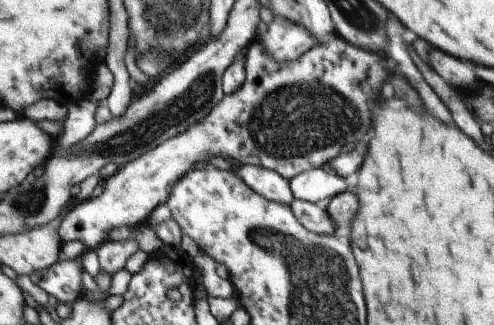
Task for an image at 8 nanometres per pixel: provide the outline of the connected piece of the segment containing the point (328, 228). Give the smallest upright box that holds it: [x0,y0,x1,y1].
[292,197,339,235]

